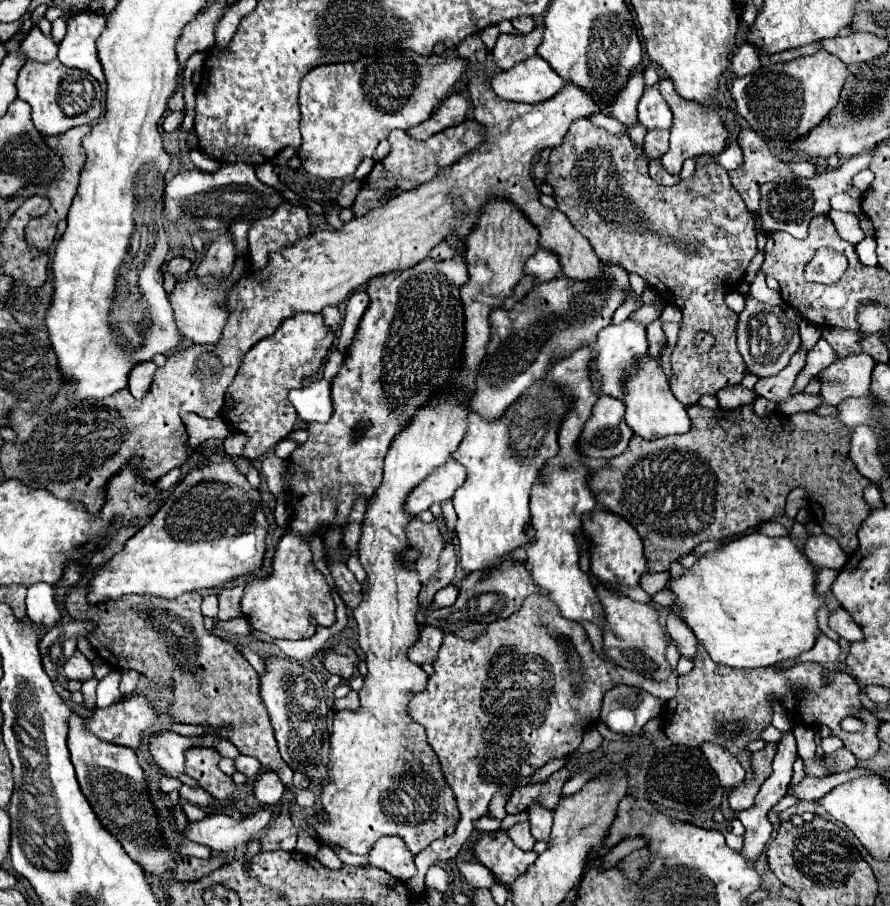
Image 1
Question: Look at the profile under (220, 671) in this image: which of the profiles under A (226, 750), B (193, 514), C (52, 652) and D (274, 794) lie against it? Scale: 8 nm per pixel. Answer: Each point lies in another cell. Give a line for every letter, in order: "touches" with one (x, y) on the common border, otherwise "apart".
A: touches (233, 745)
B: touches (127, 594)
C: touches (85, 621)
D: touches (279, 778)

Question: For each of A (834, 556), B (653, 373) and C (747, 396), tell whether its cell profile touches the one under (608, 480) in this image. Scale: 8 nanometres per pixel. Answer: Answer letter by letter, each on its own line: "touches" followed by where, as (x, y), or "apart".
A: touches (837, 543)
B: touches (667, 435)
C: touches (735, 407)

